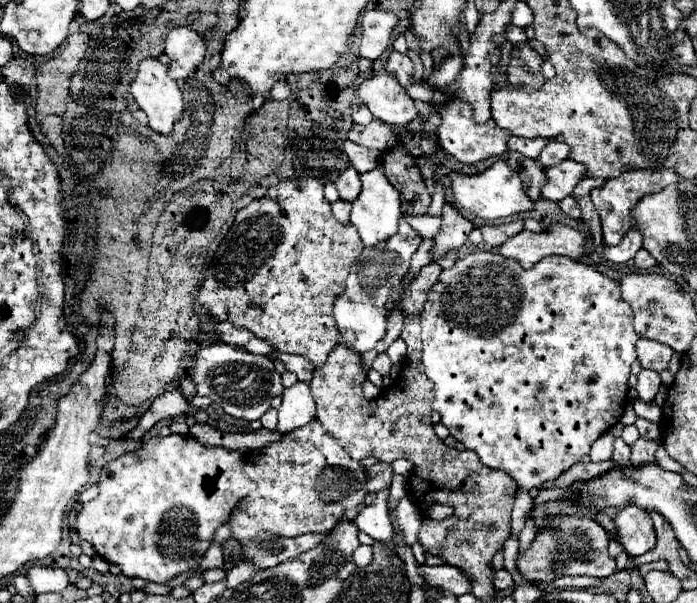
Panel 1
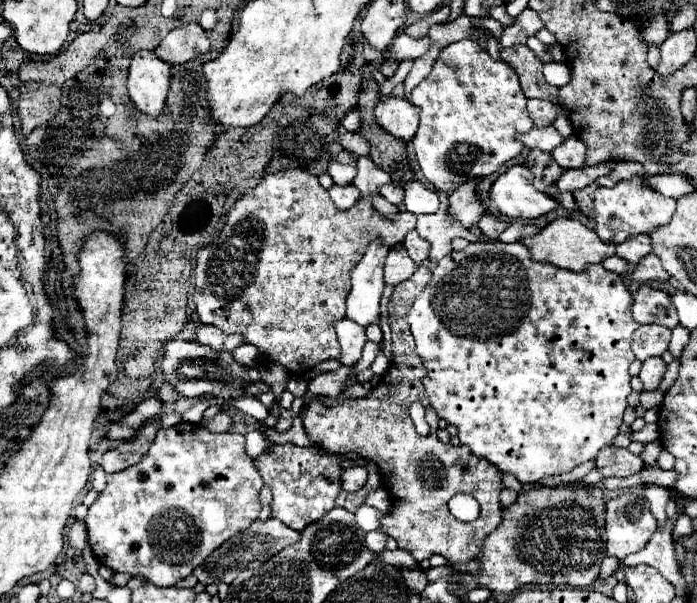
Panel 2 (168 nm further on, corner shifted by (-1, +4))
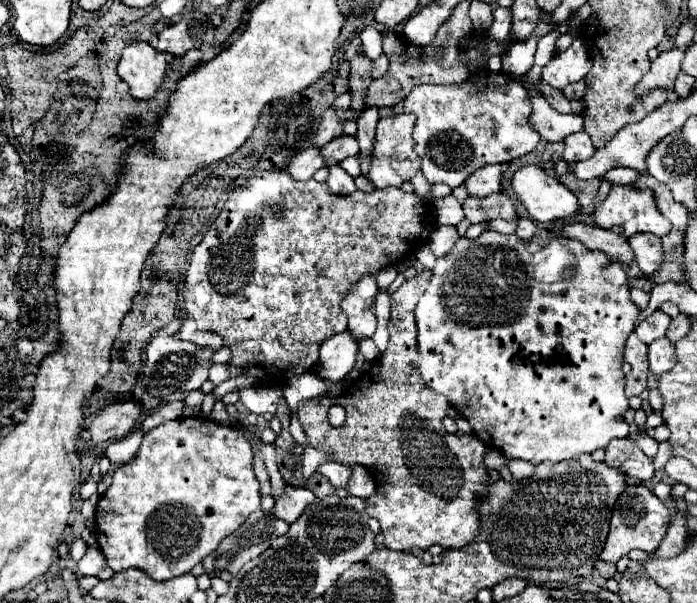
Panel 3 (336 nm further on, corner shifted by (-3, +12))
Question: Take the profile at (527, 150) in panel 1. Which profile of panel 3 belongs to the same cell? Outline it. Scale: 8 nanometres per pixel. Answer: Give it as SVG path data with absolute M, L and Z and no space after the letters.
M532 92L532 116L530 116L530 124L534 126L534 130L540 132L540 136L546 142L560 142L566 136L584 130L584 118L580 114L560 114L556 112L542 94Z

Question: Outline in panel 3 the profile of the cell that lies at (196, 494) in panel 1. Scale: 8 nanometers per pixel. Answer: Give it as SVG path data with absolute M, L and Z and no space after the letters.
M176 418L152 428L144 436L132 464L124 464L114 472L112 486L96 506L96 538L114 572L138 568L152 580L170 580L190 572L258 508L260 486L252 470L252 450L244 434L238 428L206 418Z

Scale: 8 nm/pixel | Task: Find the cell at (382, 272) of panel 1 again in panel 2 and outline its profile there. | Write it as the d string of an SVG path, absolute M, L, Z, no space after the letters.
M346 318L338 320L334 324L334 328L338 330L338 342L340 342L340 348L342 348L340 364L346 364L346 366L356 364L360 360L360 356L362 356L364 344L368 342L366 328L362 328L360 324L354 324L354 322L346 320Z

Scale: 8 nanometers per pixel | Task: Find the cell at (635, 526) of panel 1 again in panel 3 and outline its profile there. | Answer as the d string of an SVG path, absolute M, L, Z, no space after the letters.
M628 486L624 494L620 494L620 498L616 500L616 508L612 510L610 532L608 532L604 550L600 554L600 560L616 564L622 556L626 556L634 548L654 552L660 546L668 526L670 526L668 508L646 486Z

